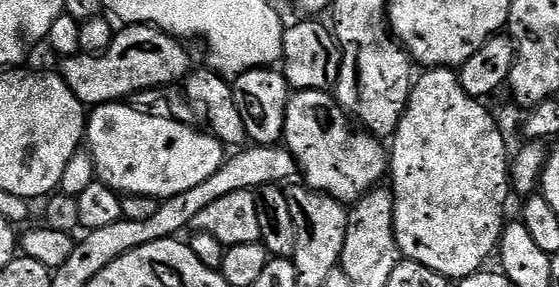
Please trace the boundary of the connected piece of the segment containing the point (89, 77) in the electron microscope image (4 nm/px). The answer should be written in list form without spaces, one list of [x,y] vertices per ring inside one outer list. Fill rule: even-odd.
[[[125,25],[114,34],[111,45],[101,55],[78,53],[64,56],[60,60],[59,74],[77,100],[92,109],[104,103],[120,103],[147,89],[180,84],[194,66],[185,47],[188,46],[176,35],[168,35],[159,27]]]

